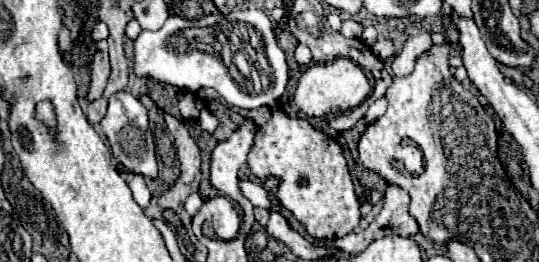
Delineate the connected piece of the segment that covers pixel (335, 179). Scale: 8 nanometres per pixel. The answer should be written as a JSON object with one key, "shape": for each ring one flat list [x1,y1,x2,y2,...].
{"shape":[[275,111,273,117,263,127,257,129,257,139,247,155,247,165,249,165,249,171,257,179,263,181,267,177,275,177,279,181,279,187,275,193,277,201,303,223,303,227,307,229,307,233,311,237,333,241,337,237,343,237,343,235,355,231,355,227,359,225,359,219,361,219,359,199,355,195,343,151,335,143,335,139,313,129,307,119,291,119,283,111]]}

